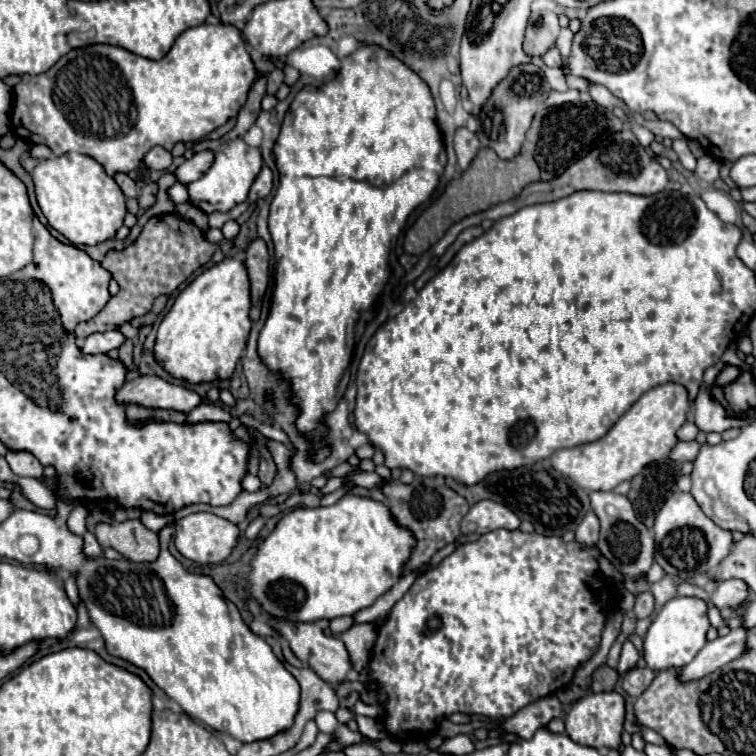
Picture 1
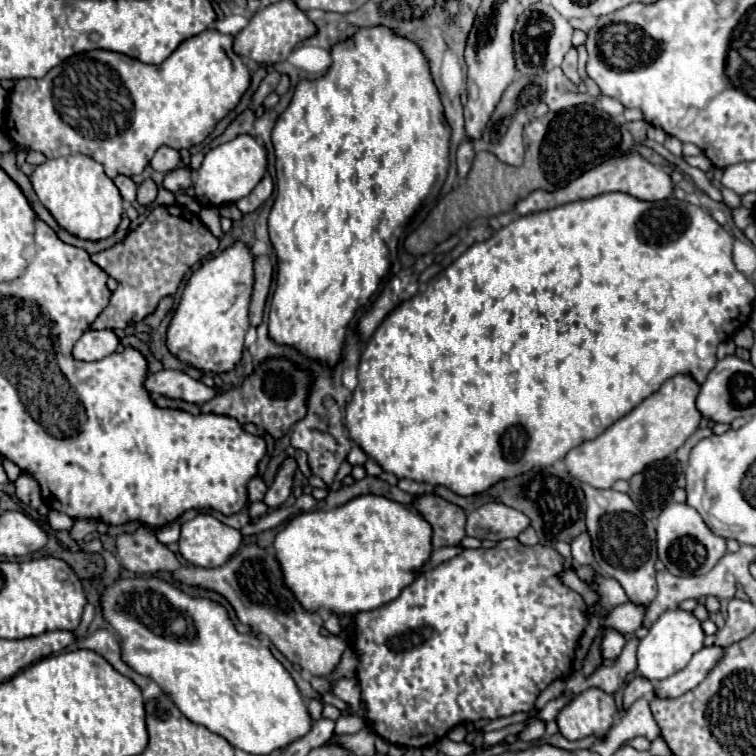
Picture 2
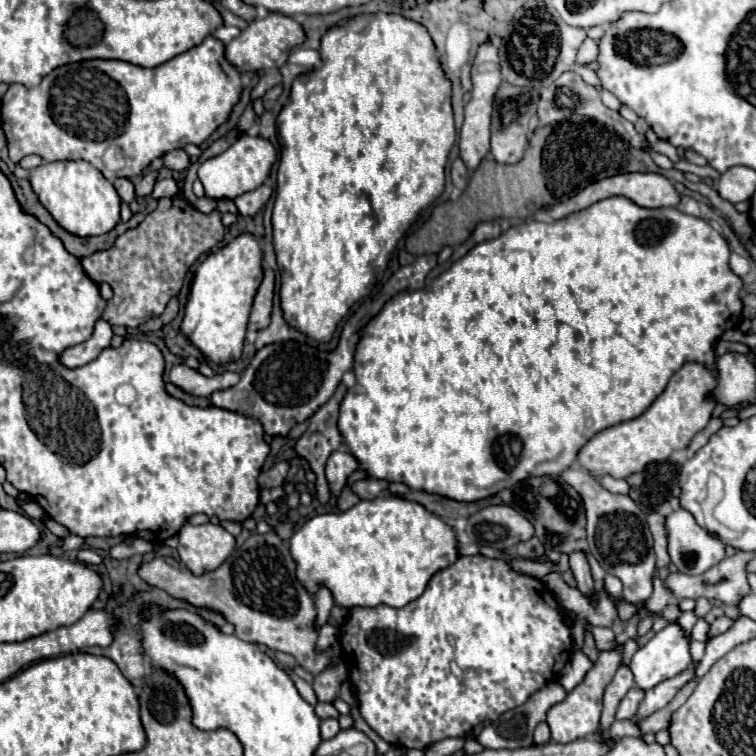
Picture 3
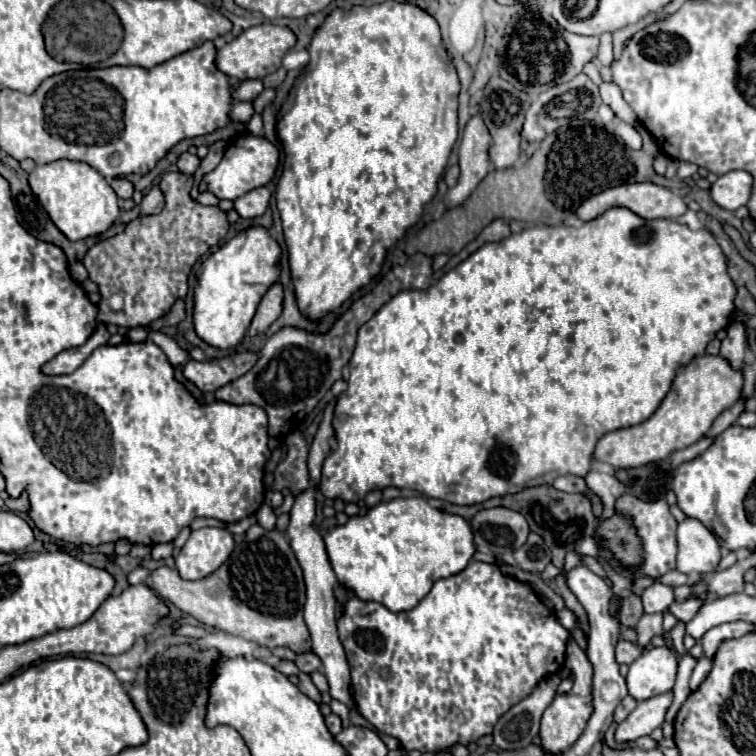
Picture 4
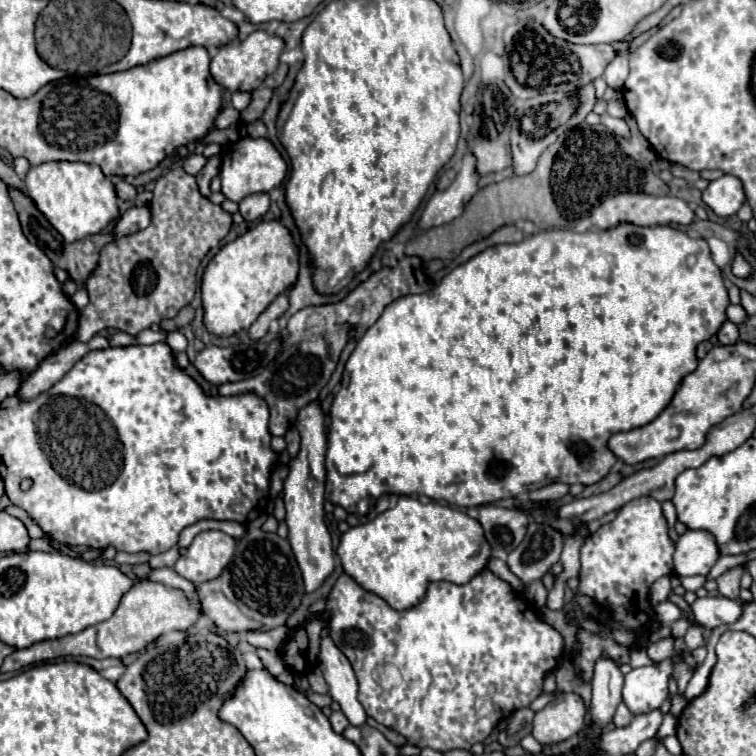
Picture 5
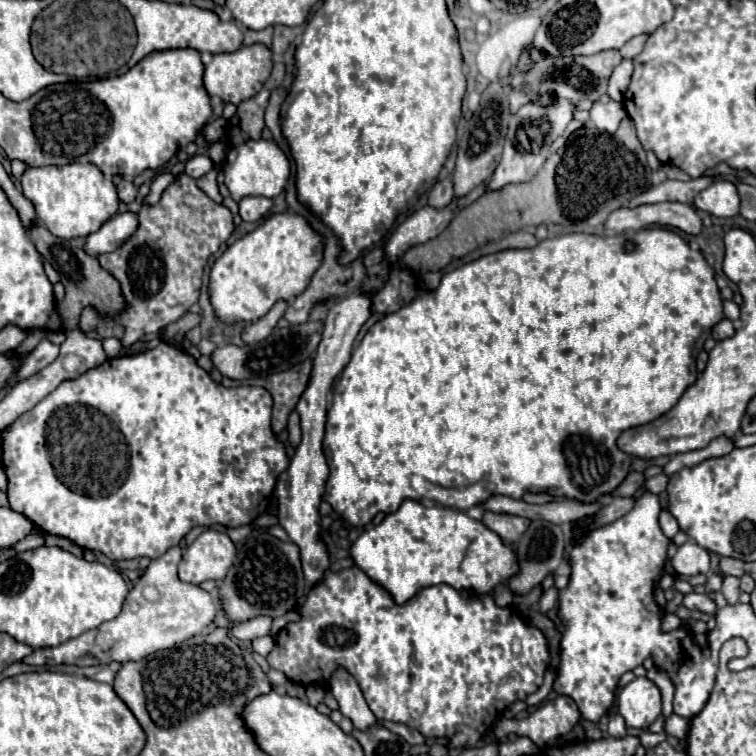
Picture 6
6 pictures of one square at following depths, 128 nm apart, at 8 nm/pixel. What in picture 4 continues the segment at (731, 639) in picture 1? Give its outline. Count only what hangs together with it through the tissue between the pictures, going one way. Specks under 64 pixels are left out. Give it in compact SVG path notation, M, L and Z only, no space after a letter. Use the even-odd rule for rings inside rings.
M672 690L652 696L652 700L642 700L634 708L634 712L618 726L616 730L616 742L634 742L640 736L648 736L654 728L660 728L664 724L666 710L672 704Z

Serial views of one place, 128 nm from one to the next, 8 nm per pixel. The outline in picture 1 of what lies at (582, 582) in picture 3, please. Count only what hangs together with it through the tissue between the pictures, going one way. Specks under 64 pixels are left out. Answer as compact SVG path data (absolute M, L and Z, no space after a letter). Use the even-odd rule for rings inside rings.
M590 510L588 516L584 516L580 526L576 528L576 542L590 548L596 544L598 534L600 534L600 520L596 520L596 514Z

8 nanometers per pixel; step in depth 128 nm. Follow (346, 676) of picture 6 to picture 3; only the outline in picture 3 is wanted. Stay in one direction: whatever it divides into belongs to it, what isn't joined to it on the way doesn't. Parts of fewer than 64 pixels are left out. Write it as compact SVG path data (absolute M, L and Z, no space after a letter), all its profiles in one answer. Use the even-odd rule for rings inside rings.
M320 588L316 594L314 594L314 604L316 604L316 610L318 610L318 616L316 616L316 622L318 622L318 628L322 624L326 624L328 616L330 616L330 610L334 606L334 600L332 600L332 594L328 588Z

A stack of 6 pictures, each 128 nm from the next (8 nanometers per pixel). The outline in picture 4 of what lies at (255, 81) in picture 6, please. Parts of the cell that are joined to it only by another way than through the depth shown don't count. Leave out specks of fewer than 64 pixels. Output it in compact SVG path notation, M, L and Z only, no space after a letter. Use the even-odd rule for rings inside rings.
M264 22L264 24L258 24L258 26L252 26L252 28L244 30L238 38L234 38L222 50L218 50L216 66L224 74L228 74L230 78L238 78L238 80L264 78L264 76L276 72L282 66L282 56L294 44L296 44L296 36L294 36L294 32L290 28Z

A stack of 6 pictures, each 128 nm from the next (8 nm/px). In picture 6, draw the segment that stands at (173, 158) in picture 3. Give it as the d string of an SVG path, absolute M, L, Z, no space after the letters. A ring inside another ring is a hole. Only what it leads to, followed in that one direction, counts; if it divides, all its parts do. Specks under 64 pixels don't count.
M196 154L196 156L192 156L188 162L186 162L186 168L184 168L184 172L188 174L188 176L192 176L192 178L200 178L200 176L204 176L206 172L210 172L212 170L212 160L206 156L206 154Z

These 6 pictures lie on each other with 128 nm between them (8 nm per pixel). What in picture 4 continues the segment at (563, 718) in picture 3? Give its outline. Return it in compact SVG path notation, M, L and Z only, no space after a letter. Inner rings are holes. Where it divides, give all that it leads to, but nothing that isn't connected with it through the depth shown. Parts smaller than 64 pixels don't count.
M656 582L656 584L652 584L650 588L644 590L642 602L644 602L644 614L664 612L664 610L674 602L672 588L670 588L670 586L664 586L664 584L660 584L660 582ZM570 640L568 648L566 648L566 666L574 674L574 686L570 692L558 694L554 698L554 702L542 714L540 738L542 738L542 746L548 752L564 752L568 746L572 746L580 738L580 734L584 732L586 722L594 712L594 706L592 706L592 664L590 664L586 652L574 640ZM618 640L616 644L616 662L634 662L638 656L642 654L642 650L638 646L634 646L628 640Z

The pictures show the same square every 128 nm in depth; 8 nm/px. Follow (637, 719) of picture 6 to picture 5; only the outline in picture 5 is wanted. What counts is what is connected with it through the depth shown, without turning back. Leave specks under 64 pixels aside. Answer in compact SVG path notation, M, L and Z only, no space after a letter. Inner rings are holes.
M670 658L642 668L632 668L624 682L624 702L632 714L644 714L662 706L668 698L668 680L674 662Z

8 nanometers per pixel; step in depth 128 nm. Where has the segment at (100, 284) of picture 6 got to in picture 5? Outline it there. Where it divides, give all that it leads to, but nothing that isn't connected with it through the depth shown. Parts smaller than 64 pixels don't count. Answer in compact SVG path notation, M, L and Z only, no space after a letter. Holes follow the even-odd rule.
M8 186L8 192L10 192L10 198L12 198L14 206L16 206L16 212L18 212L18 218L20 218L20 224L22 224L22 230L24 230L26 238L28 238L30 242L38 244L38 246L44 250L44 254L46 254L58 268L68 270L74 282L78 282L78 284L86 282L86 278L90 276L90 272L94 270L94 266L96 266L96 262L98 262L98 252L100 252L100 248L102 248L106 242L110 242L112 236L110 236L110 234L96 234L96 236L92 238L94 252L86 254L86 252L84 252L84 240L80 240L80 242L76 242L76 244L66 244L66 242L62 240L62 236L52 228L52 224L48 224L48 220L44 218L44 214L36 208L36 204L34 204L24 192L20 192L18 188L12 188L12 186Z

